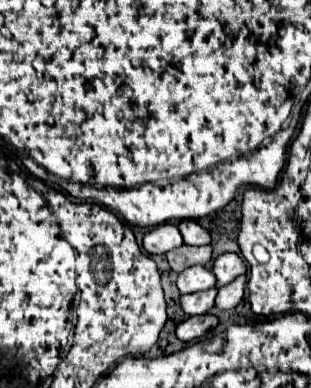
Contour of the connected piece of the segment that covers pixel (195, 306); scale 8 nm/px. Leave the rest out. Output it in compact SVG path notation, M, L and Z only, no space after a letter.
M210 288L210 290L180 296L180 306L186 316L198 316L198 314L206 314L214 306L214 298L216 298L216 290Z

